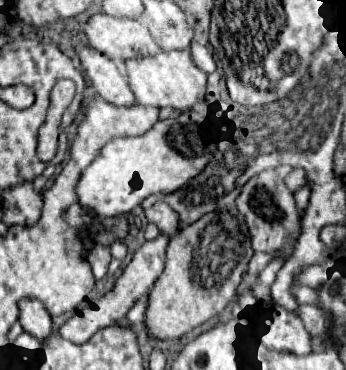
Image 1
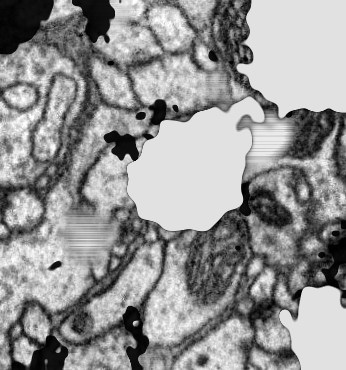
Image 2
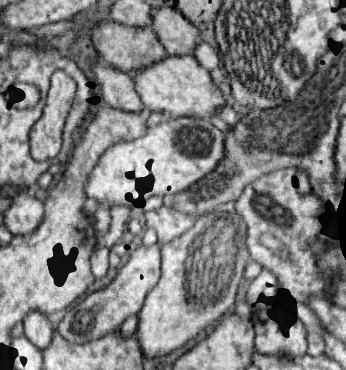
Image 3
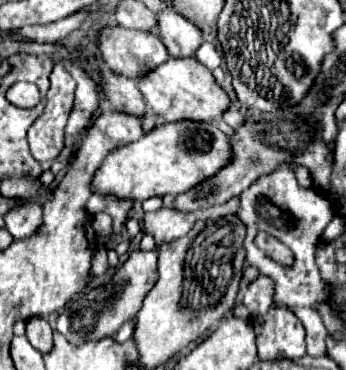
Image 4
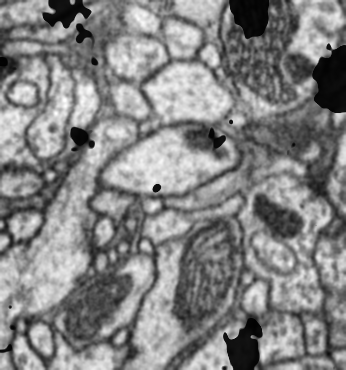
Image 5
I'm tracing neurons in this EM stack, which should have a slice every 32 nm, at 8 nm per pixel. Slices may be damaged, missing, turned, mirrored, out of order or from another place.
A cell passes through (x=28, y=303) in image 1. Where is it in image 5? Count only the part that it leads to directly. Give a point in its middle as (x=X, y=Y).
(x=40, y=334)

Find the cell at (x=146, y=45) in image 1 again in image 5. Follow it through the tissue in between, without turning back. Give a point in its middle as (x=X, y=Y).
(x=131, y=56)

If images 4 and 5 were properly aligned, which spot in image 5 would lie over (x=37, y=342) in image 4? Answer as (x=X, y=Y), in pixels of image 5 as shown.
(x=37, y=342)

